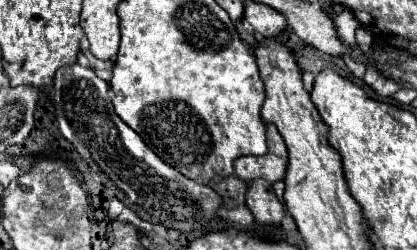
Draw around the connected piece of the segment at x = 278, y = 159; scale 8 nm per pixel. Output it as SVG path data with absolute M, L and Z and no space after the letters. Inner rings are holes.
M266 124L266 142L268 152L264 156L240 156L234 160L234 170L242 180L250 182L254 178L264 178L266 182L274 184L284 178L288 152L282 136L272 124Z

